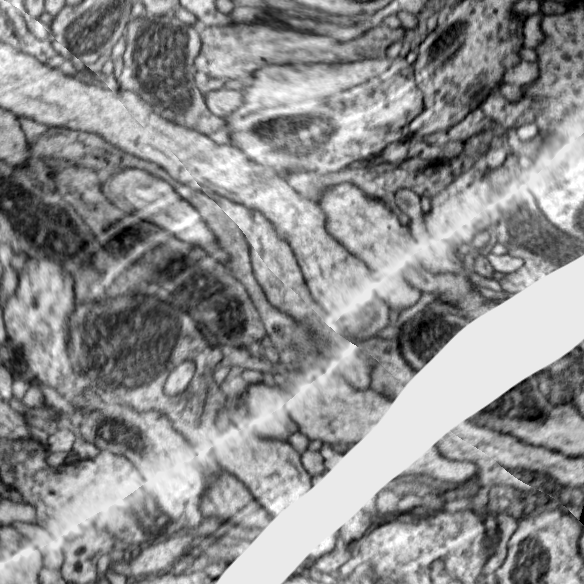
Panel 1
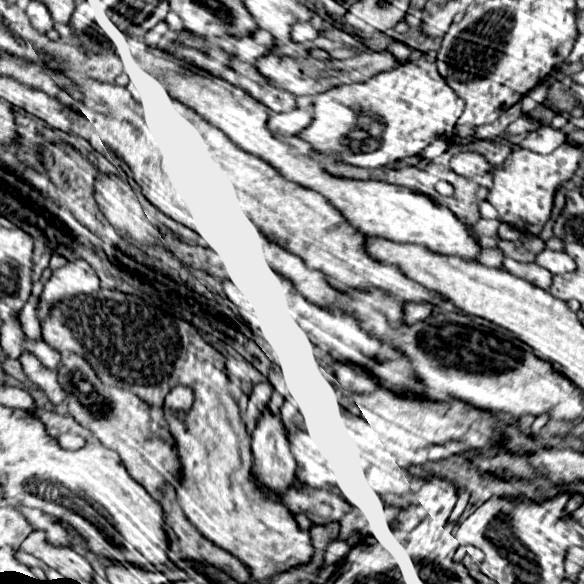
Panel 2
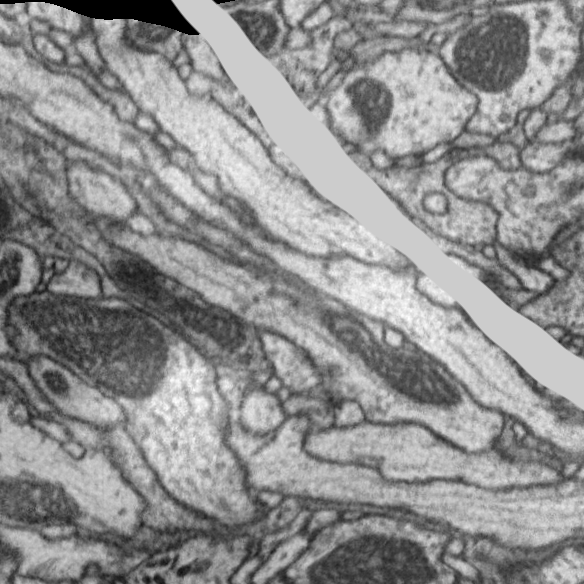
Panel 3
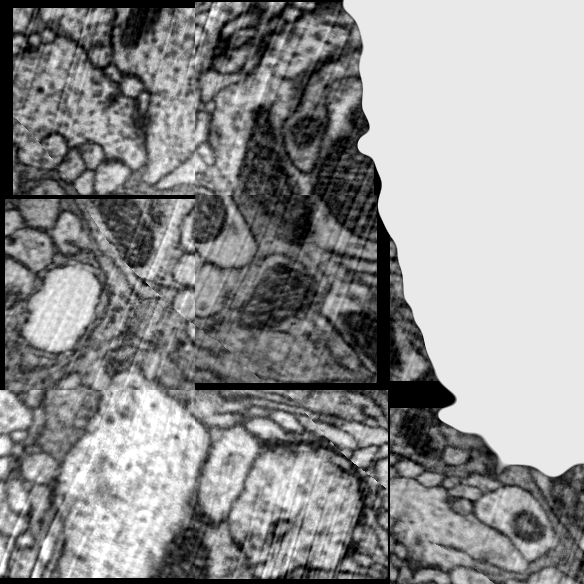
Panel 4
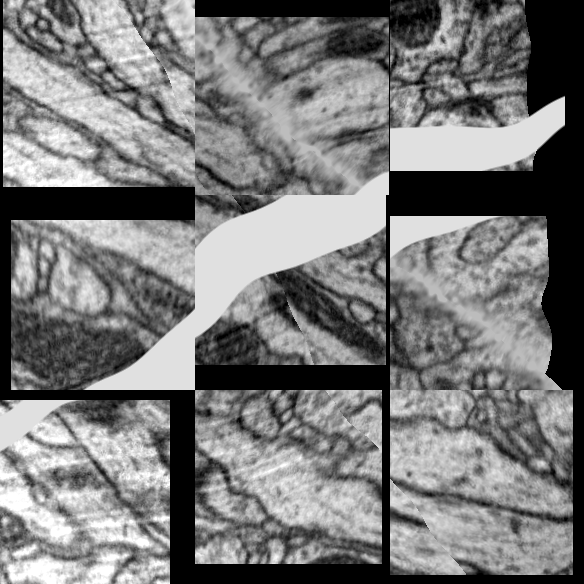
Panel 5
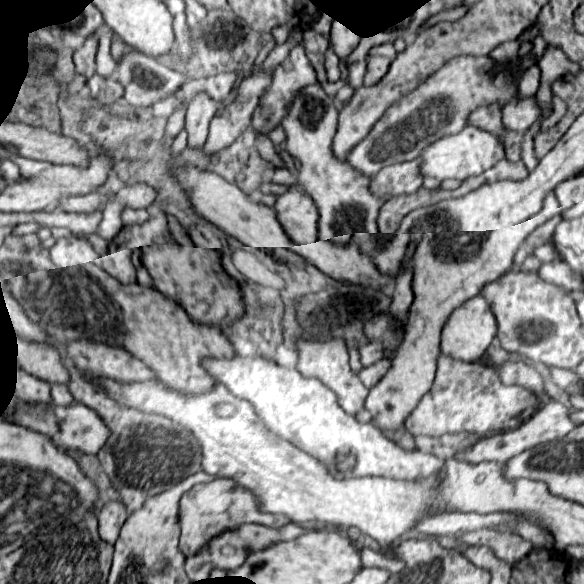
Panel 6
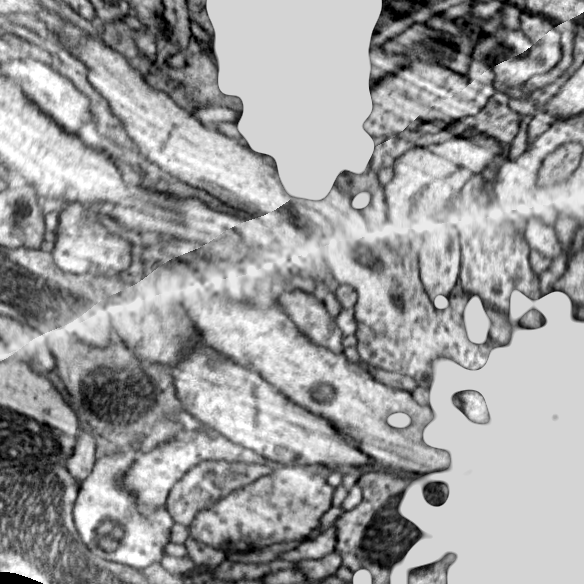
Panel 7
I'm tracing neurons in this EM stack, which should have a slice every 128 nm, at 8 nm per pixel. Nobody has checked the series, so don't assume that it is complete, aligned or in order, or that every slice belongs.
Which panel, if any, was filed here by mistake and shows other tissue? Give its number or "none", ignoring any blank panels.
4

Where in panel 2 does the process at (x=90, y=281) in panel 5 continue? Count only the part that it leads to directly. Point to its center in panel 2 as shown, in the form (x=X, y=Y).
(x=76, y=278)

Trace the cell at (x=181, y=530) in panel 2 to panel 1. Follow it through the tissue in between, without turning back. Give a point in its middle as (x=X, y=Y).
(x=223, y=495)

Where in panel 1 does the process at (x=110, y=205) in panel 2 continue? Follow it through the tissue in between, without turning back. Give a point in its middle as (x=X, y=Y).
(x=134, y=189)

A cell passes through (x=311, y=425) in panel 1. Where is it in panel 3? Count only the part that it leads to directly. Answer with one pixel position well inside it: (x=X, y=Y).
(x=406, y=452)

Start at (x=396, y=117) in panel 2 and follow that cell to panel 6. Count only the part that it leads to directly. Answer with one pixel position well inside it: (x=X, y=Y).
(x=469, y=154)

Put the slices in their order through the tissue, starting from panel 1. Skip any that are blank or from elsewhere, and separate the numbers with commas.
1, 2, 3, 5, 7, 6

